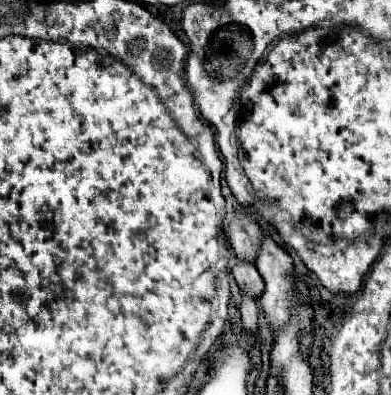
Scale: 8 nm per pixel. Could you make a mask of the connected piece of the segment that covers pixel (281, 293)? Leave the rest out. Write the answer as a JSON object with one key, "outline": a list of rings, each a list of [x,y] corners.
{"outline":[[[264,234],[256,258],[256,268],[266,282],[266,290],[262,294],[262,310],[268,318],[268,324],[278,332],[290,318],[290,288],[288,274],[292,272],[290,254],[272,240],[272,236]]]}

